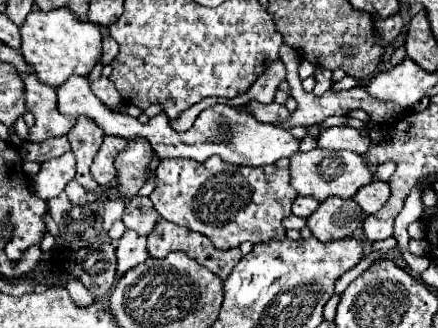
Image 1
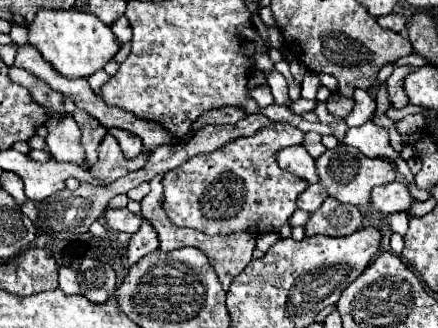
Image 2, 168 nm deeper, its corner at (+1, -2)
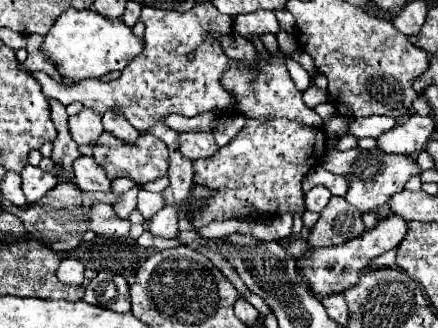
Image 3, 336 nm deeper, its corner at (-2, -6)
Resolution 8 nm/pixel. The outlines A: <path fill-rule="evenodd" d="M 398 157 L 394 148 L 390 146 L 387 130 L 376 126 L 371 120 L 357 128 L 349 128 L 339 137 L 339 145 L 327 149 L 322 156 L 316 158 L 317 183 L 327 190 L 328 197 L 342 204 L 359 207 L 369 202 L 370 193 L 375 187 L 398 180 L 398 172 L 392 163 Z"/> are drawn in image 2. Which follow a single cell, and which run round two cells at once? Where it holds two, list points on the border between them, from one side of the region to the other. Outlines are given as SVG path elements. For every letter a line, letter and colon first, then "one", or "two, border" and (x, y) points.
A: two, border (339, 144), (343, 143), (355, 147), (369, 157), (384, 156), (391, 162)

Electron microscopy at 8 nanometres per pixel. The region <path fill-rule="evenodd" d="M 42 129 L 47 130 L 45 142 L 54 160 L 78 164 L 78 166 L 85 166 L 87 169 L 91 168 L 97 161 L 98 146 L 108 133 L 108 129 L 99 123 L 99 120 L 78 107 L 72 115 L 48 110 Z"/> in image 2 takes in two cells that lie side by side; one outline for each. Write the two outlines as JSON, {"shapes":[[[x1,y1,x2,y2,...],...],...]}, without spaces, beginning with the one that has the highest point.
{"shapes":[[[78,107,72,113,72,118,80,128,80,145,85,151,84,166,89,169,97,161,98,146,108,133,108,129,99,123,99,120,95,119,94,116]],[[48,110,42,129,47,130,45,142,54,160,84,166,85,151,80,145,80,128,72,115]]]}

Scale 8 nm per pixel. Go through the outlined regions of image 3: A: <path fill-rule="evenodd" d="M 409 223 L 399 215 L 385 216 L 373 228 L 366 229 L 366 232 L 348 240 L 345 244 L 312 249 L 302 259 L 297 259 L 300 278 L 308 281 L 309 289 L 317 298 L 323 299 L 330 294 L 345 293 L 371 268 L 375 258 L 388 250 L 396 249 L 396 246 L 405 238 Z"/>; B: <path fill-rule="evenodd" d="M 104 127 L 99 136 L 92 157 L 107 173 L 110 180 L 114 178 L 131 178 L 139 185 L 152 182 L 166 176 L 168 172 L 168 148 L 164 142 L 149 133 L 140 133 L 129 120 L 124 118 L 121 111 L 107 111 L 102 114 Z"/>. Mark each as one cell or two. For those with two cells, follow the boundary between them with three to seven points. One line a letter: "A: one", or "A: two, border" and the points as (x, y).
A: one
B: two, border (104, 131), (109, 131), (126, 142), (134, 141), (140, 133)

